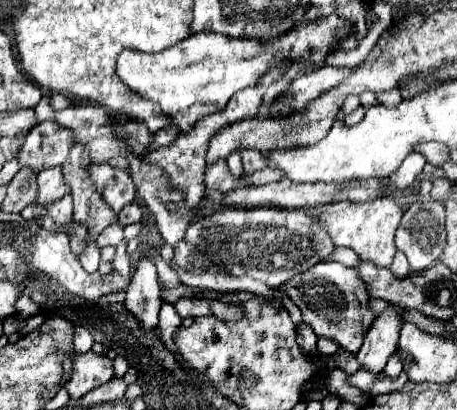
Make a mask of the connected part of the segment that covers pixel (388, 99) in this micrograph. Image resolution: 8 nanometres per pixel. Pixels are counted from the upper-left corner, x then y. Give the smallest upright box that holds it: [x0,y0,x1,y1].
[378,89,402,107]

